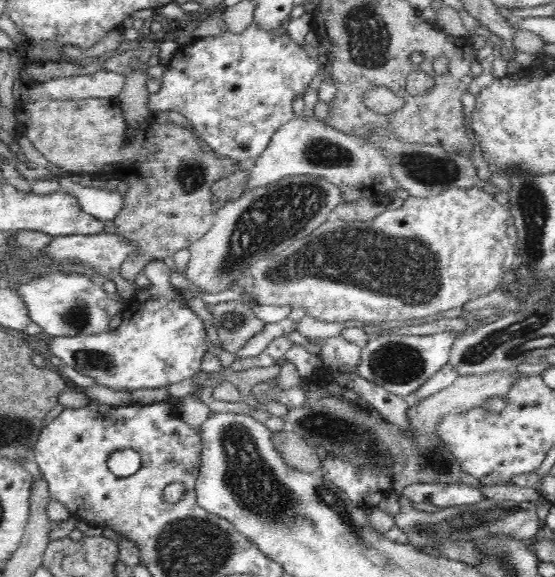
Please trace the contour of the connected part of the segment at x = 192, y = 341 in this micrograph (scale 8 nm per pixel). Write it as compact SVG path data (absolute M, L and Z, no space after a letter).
M161 259L151 260L141 271L151 285L140 289L145 293L139 293L139 301L141 307L153 309L131 309L127 305L115 329L97 335L53 338L48 344L51 353L81 375L95 379L97 385L113 391L159 389L193 378L203 370L203 359L209 354L207 323L189 309L183 291L173 287L169 271Z

